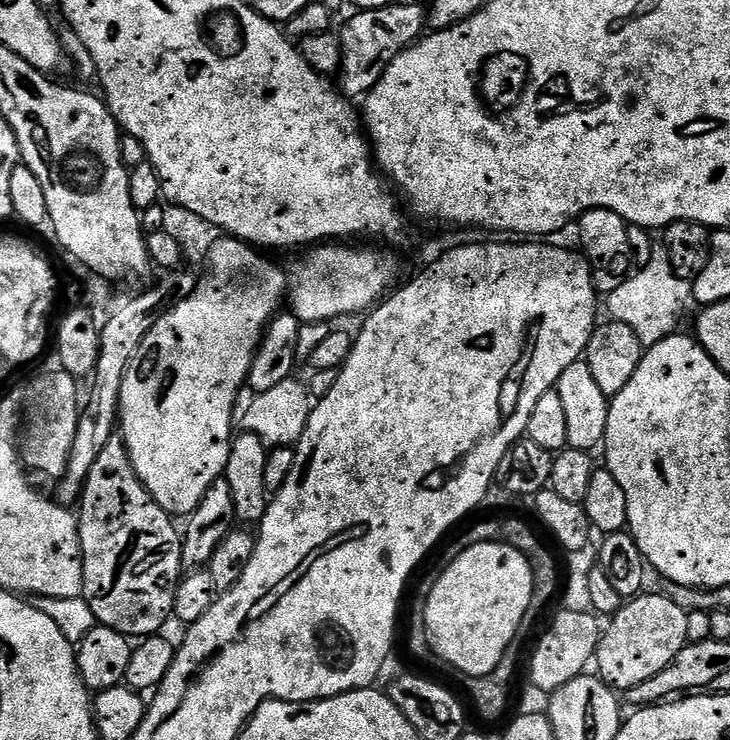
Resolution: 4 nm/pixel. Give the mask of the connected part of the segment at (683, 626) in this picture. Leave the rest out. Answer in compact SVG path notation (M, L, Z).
M641 594L621 603L619 610L607 621L600 638L600 645L596 648L594 668L600 679L617 693L627 694L634 686L642 686L642 682L646 682L649 678L654 678L654 674L666 670L666 666L670 666L670 662L674 662L674 658L678 658L678 654L689 644L687 618L688 612L684 611L682 606L676 605L666 595Z

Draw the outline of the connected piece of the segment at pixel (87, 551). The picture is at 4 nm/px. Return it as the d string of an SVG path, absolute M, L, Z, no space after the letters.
M113 434L98 462L90 470L84 482L84 490L78 501L80 545L84 559L84 590L82 598L90 606L97 625L113 628L129 638L145 638L157 635L160 627L173 615L176 589L182 581L181 529L176 529L173 517L148 493L148 487L136 477L132 457L119 435Z

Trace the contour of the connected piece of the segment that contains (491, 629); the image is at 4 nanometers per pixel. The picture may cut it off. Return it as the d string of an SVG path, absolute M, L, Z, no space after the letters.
M509 544L470 546L449 561L448 569L436 576L434 590L430 590L430 598L424 603L428 647L450 667L465 672L465 677L485 676L498 666L498 662L502 662L506 650L517 639L520 623L528 616L528 607L532 604L532 568L528 559Z

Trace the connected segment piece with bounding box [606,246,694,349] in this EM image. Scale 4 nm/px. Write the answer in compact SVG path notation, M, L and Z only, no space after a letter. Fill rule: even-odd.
M656 246L652 249L652 257L646 266L637 267L629 275L618 290L607 293L609 321L625 324L638 334L641 344L645 349L653 348L667 336L677 335L680 324L680 315L691 305L694 300L694 284L692 280L683 280L674 274L674 266L666 258L663 247Z

